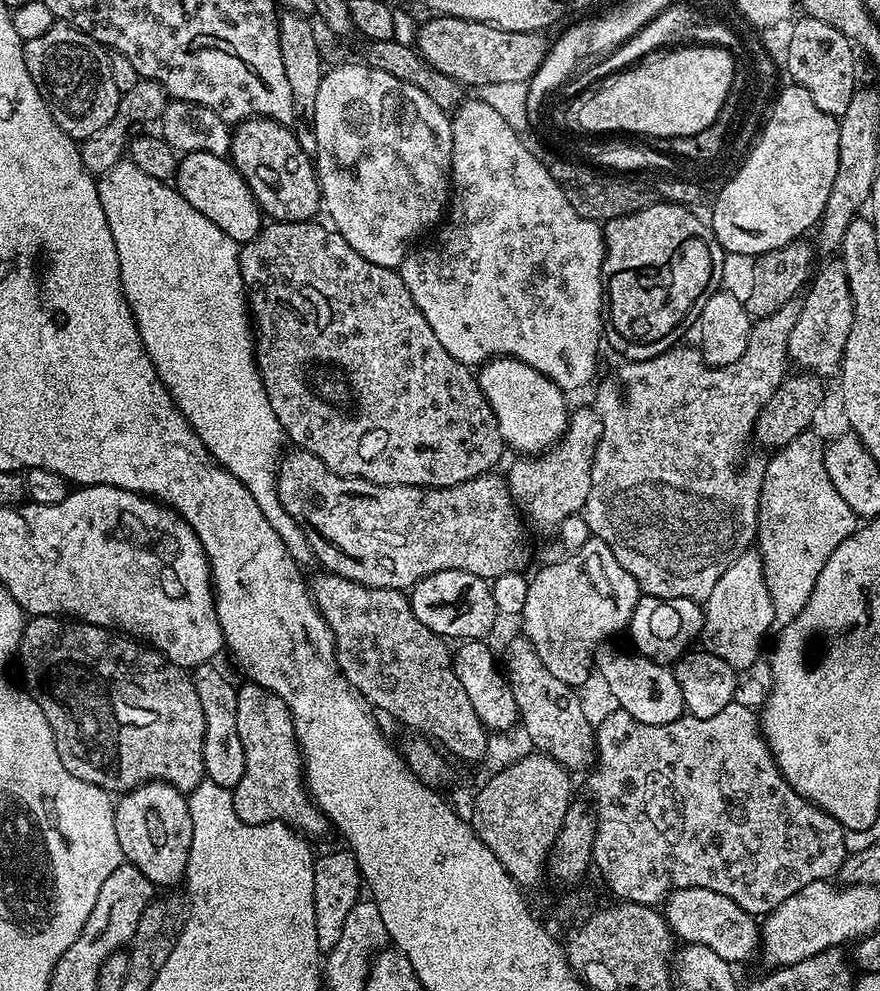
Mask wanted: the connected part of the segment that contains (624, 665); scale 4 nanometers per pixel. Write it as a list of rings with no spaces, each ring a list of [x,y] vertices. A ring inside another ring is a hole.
[[[627,651],[608,652],[598,660],[598,676],[604,679],[609,694],[620,703],[617,704],[619,711],[630,714],[630,718],[638,718],[638,722],[646,722],[650,726],[662,726],[685,715],[682,690],[678,690],[675,671],[671,667],[656,664],[635,651]]]

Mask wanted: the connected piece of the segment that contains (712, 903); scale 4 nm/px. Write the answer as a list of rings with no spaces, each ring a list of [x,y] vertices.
[[[677,888],[668,893],[662,904],[662,915],[668,927],[684,944],[710,946],[718,958],[729,964],[739,965],[739,960],[748,960],[757,955],[760,947],[760,924],[742,906],[738,906],[726,894],[718,894],[705,888]]]

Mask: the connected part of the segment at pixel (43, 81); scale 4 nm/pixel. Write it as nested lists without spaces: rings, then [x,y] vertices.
[[[56,22],[46,34],[24,41],[24,57],[26,70],[30,70],[34,86],[38,86],[42,98],[50,106],[54,122],[58,122],[58,126],[62,126],[62,130],[66,130],[66,134],[70,134],[73,140],[83,142],[90,134],[98,134],[98,130],[102,130],[102,126],[114,118],[122,94],[114,82],[109,53],[94,38],[73,28],[71,24]]]

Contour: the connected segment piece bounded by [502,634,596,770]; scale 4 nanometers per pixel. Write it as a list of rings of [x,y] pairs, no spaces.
[[[517,635],[517,640],[508,644],[508,657],[503,657],[508,685],[512,687],[514,702],[520,710],[519,723],[524,724],[524,732],[532,739],[531,747],[538,752],[547,752],[564,768],[575,770],[593,763],[596,751],[596,733],[593,721],[588,721],[580,692],[572,688],[562,678],[554,678],[550,670],[538,658],[534,646],[527,636]]]

